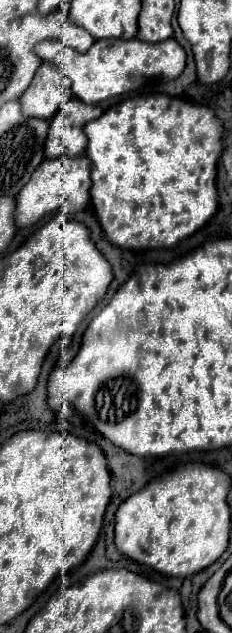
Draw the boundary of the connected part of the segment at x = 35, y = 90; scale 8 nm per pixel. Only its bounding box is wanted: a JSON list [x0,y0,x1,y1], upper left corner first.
[20,62,72,120]

